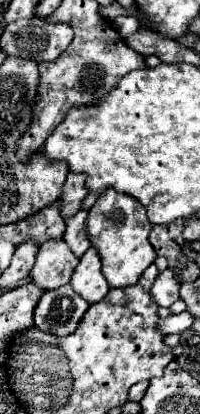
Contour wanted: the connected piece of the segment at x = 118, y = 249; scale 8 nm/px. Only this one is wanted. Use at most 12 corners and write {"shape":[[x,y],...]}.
{"shape":[[107,188],[87,234],[111,288],[153,264],[153,224],[133,196]]}

